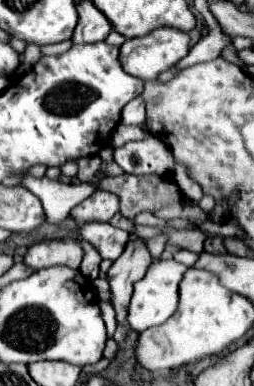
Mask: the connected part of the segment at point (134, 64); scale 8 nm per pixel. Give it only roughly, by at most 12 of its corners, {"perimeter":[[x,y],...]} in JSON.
{"perimeter":[[157,27],[123,43],[123,69],[143,81],[181,61],[191,37]]}

